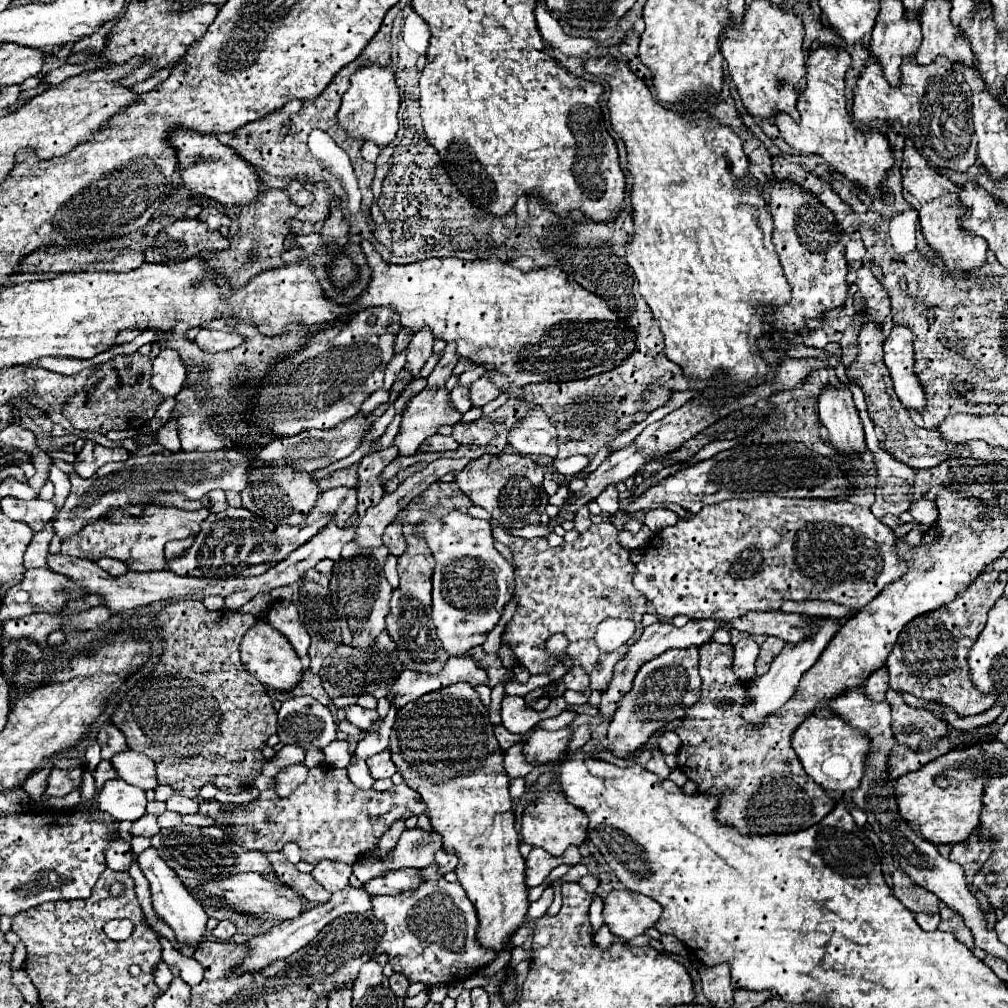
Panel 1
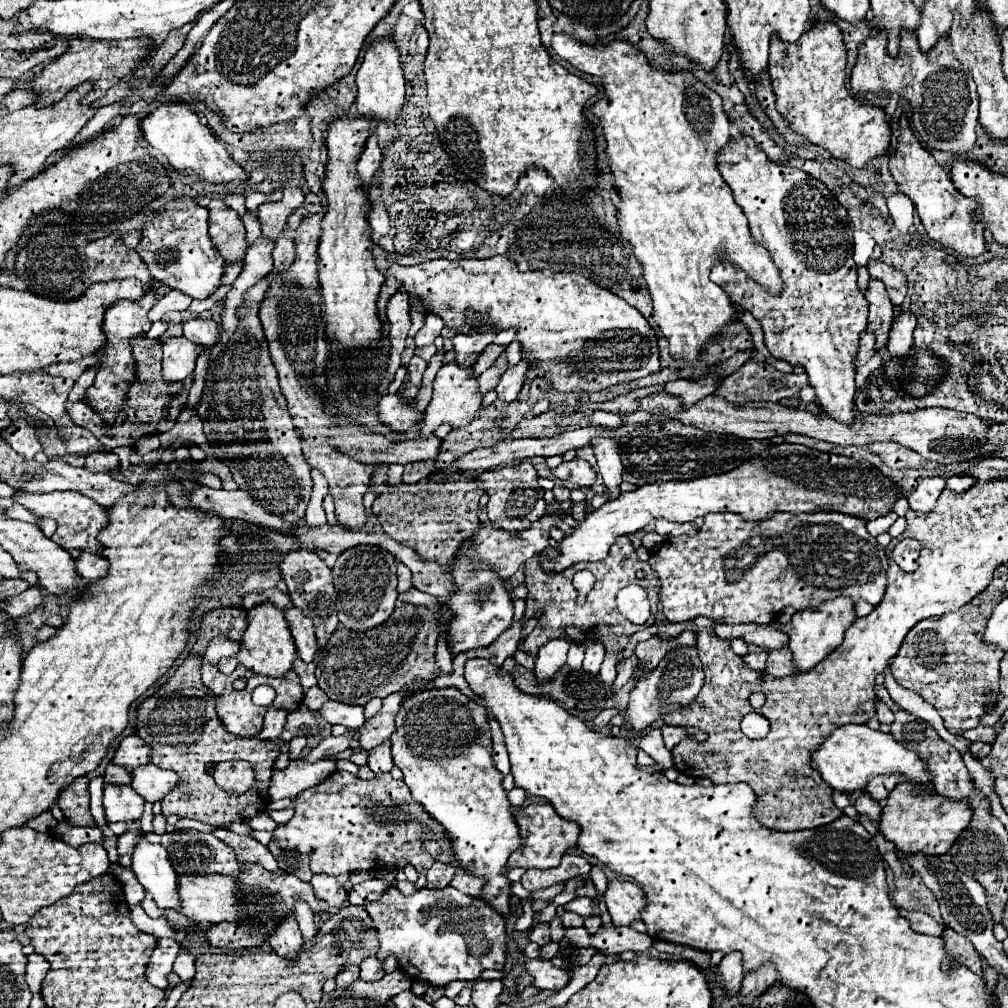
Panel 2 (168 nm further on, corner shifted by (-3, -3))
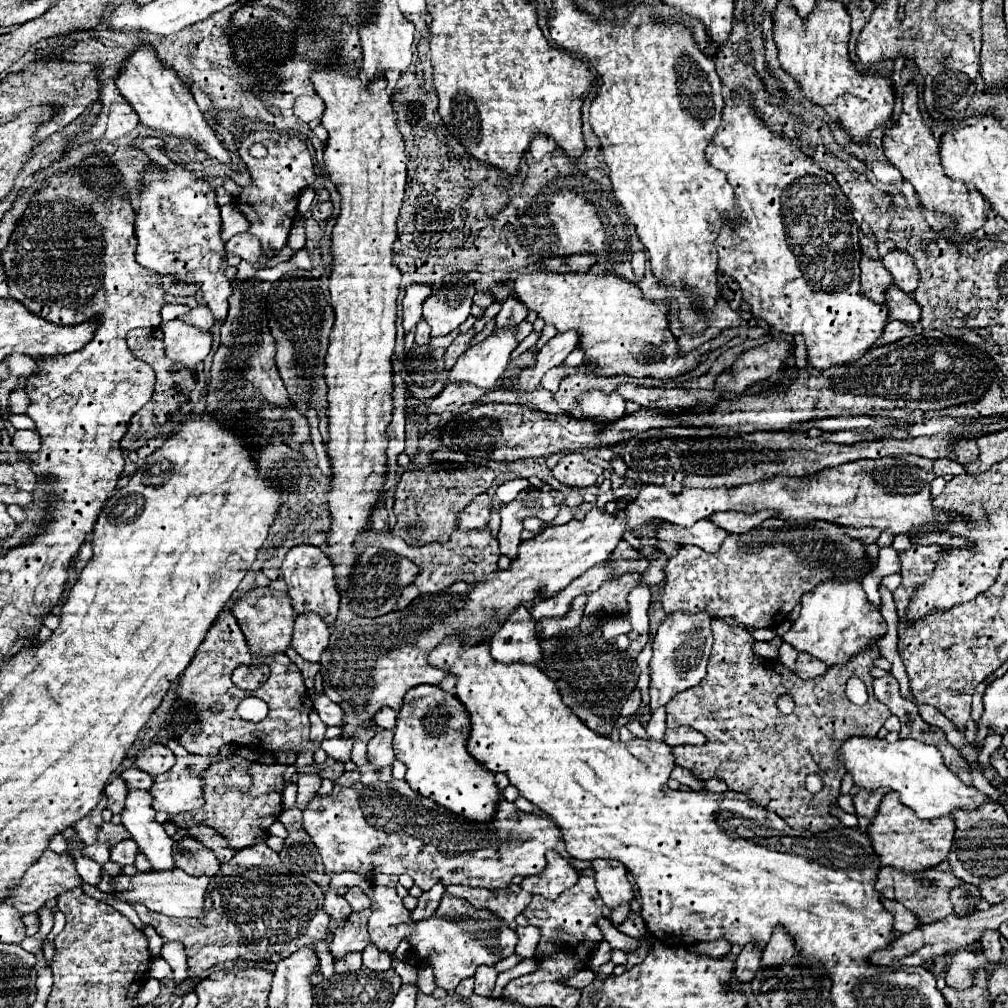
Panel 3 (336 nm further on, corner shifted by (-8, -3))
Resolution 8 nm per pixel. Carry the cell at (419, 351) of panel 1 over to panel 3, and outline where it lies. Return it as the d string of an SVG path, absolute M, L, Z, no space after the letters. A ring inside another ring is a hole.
M446 275L442 287L424 301L424 317L432 327L432 337L448 335L470 315L474 281L460 275Z

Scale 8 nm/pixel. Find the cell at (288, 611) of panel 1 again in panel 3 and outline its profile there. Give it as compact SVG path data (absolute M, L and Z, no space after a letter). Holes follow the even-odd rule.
M302 613L296 617L294 633L292 633L292 647L300 657L310 663L318 663L322 651L328 647L330 627L322 621L320 615Z

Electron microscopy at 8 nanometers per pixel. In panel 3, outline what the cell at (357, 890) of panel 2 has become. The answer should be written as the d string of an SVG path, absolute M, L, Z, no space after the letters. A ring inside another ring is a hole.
M358 887L348 889L348 893L346 893L344 897L346 897L346 901L350 903L350 907L352 907L354 911L362 911L362 909L370 907L370 899L366 899L364 891L362 891L362 889L358 889Z

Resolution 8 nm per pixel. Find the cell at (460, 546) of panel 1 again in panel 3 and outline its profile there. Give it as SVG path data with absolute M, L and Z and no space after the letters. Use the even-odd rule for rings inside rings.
M518 607L510 619L490 639L490 651L502 663L534 663L544 669L540 641L536 637L536 623L526 607Z

